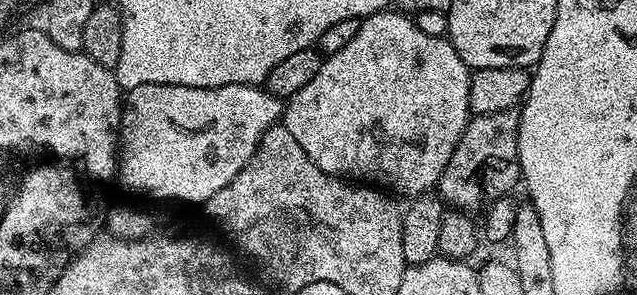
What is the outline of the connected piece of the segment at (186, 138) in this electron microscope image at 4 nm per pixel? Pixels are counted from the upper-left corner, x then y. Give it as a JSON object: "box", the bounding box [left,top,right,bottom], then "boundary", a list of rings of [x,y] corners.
{"box":[118,84,282,204],"boundary":[[[147,84],[129,88],[118,129],[118,184],[132,196],[145,196],[160,204],[205,204],[252,161],[260,139],[281,116],[282,100],[263,87],[251,84],[217,88]]]}

